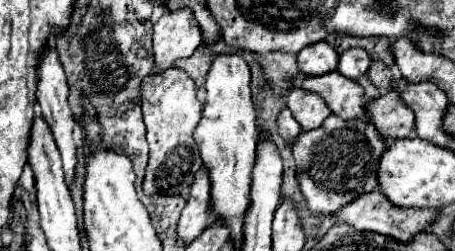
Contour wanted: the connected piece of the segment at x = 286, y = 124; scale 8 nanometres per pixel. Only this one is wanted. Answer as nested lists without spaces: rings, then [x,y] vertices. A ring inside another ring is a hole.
[[[283,108],[283,110],[279,112],[279,116],[277,116],[277,126],[279,126],[279,134],[281,134],[287,142],[291,142],[291,140],[301,132],[301,126],[295,124],[295,118],[293,118],[293,114],[291,114],[287,108]]]

